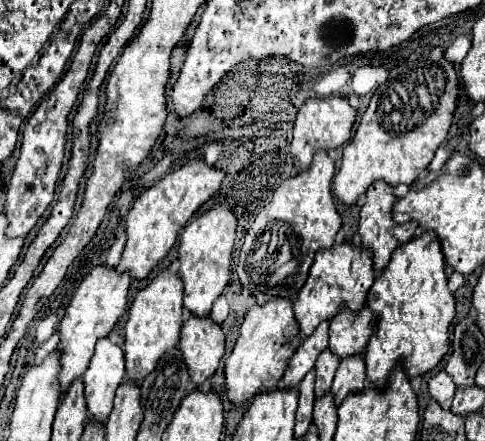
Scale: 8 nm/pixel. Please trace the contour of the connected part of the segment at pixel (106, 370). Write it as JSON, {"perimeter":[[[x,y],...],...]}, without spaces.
{"perimeter":[[[102,338],[96,344],[96,352],[84,374],[88,420],[104,424],[104,420],[112,412],[112,400],[122,380],[124,380],[124,354],[120,346],[110,342],[110,338]]]}

